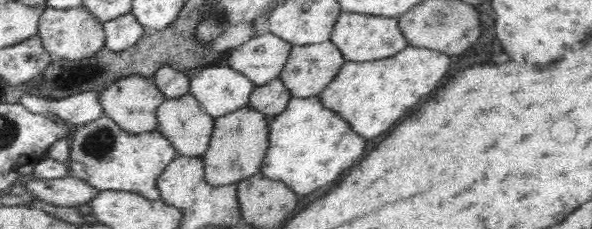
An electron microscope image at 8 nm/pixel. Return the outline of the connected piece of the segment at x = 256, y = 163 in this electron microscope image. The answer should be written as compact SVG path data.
M248 105L215 119L208 148L202 155L205 181L210 186L237 183L260 173L269 148L269 120L266 114L262 114Z

